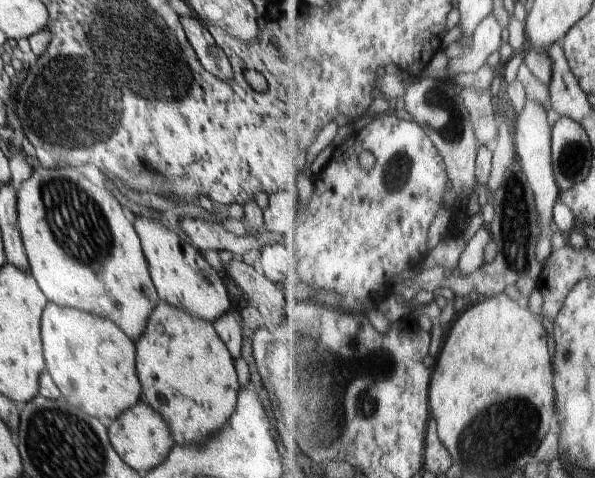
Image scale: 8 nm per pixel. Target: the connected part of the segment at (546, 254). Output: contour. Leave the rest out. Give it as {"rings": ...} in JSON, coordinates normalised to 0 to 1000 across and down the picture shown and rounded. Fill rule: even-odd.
{"rings":[[[891,209],[884,228],[872,238],[869,251],[869,278],[866,280],[874,351],[886,368],[897,404],[903,408],[903,431],[911,452],[913,483],[906,513],[906,544],[914,552],[929,536],[928,490],[936,479],[933,469],[933,437],[945,418],[946,395],[941,391],[939,372],[933,356],[931,274],[921,226]]]}

